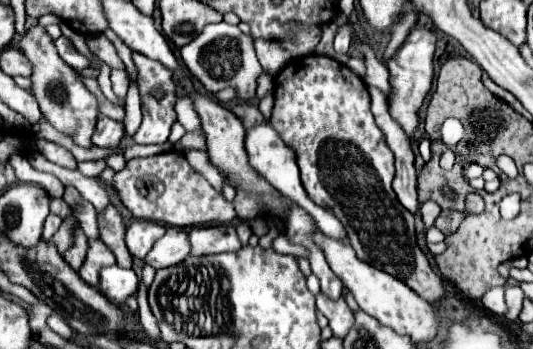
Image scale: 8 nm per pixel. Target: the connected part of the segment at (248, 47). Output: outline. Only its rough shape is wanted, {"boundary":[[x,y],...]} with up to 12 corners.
{"boundary":[[210,24],[180,52],[210,94],[256,96],[252,36]]}

